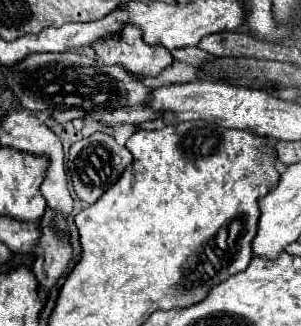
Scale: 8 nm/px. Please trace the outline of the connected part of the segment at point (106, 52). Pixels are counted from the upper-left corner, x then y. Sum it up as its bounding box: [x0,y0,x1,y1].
[94,23,174,77]

